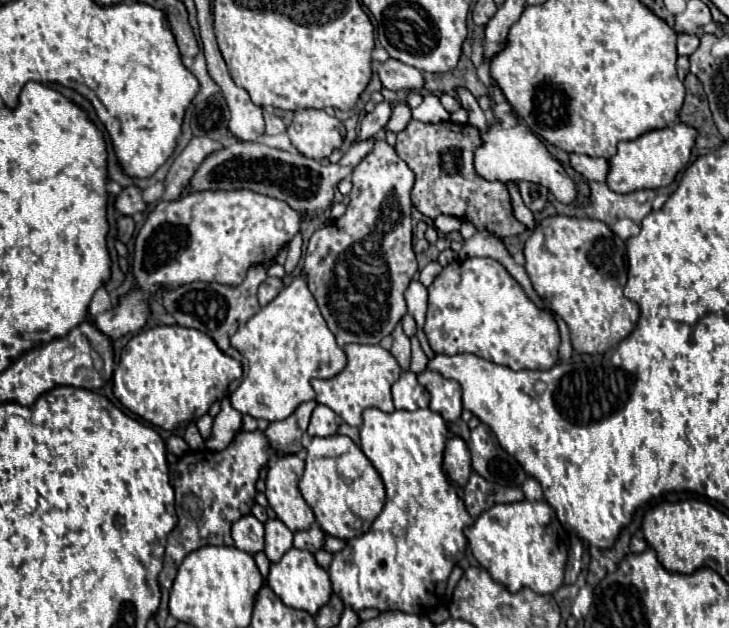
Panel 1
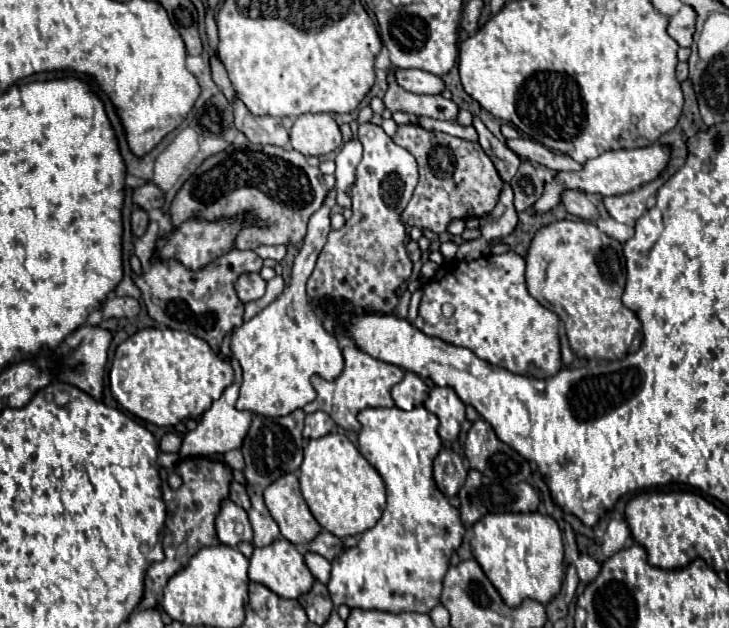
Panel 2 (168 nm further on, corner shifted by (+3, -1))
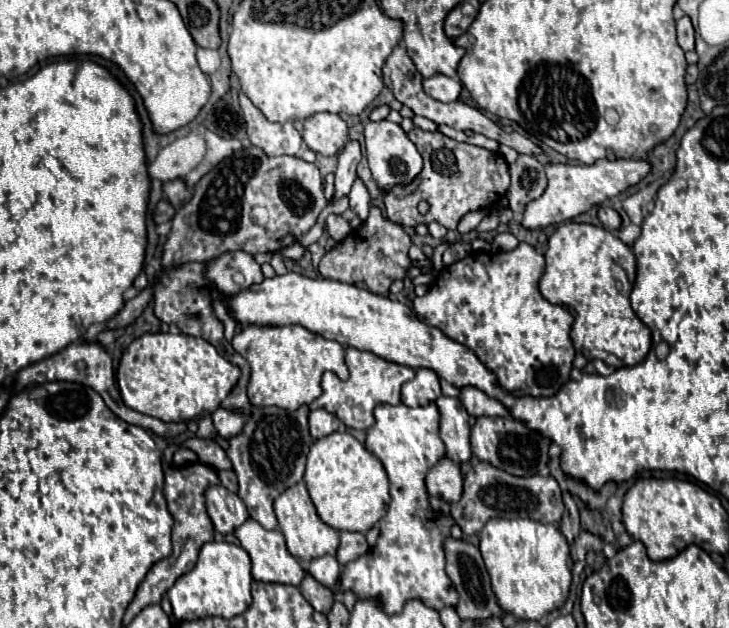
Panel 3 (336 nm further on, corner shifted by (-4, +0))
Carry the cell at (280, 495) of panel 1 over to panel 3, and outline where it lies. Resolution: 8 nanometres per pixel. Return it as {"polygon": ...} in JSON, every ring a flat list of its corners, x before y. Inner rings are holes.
{"polygon":[[300,481,296,485,292,485,290,489,286,489,276,501,274,501,274,513,278,517,280,529,286,537,286,547,288,551,298,557,300,561,310,561,314,557,322,557,322,555,334,555,336,547,338,547,338,531,332,529,330,525,326,525,318,513,316,507,308,495,306,483]]}

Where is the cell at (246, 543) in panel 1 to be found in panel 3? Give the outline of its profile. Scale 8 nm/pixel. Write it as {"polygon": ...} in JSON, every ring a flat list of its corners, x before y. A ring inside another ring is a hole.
{"polygon":[[214,485,206,491,206,509,220,535,234,533,242,523,248,521,248,511,242,499,228,489]]}

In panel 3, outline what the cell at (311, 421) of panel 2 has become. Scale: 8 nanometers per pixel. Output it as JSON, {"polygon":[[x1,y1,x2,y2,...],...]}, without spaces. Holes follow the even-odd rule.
{"polygon":[[324,409,310,411,310,435,312,435,312,439,320,439,320,437,326,437,326,435,338,431,338,425,340,425,340,419,334,417,332,413,328,413]]}

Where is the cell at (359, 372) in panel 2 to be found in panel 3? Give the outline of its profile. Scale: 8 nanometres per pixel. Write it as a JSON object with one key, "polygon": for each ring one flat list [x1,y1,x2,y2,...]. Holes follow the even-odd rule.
{"polygon":[[354,347,346,349,346,365,350,369,350,377,346,381,340,381,338,377,322,377,322,395,310,403,310,409,324,407,328,413,334,413,346,427,352,429,370,429,374,425,372,409,380,403,398,405,402,383,414,377,414,369,390,363,376,357,374,353,358,351]]}

